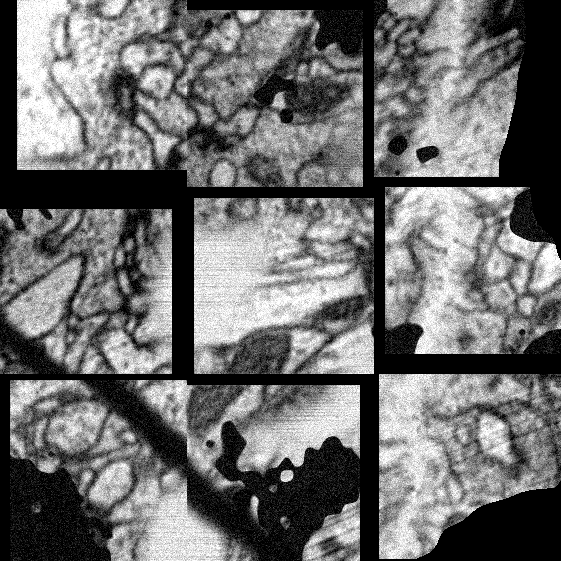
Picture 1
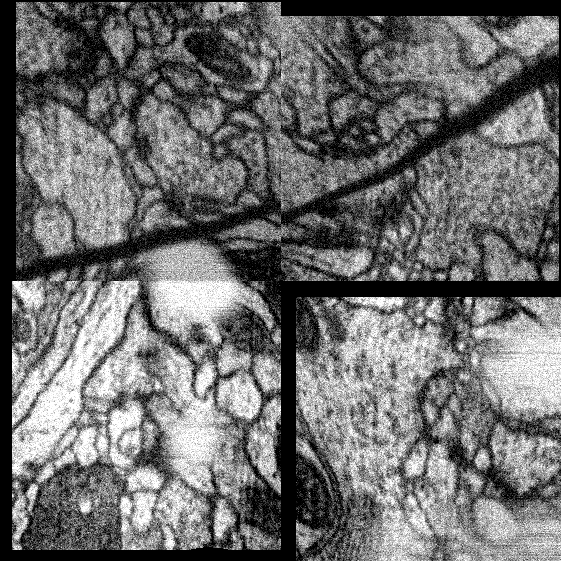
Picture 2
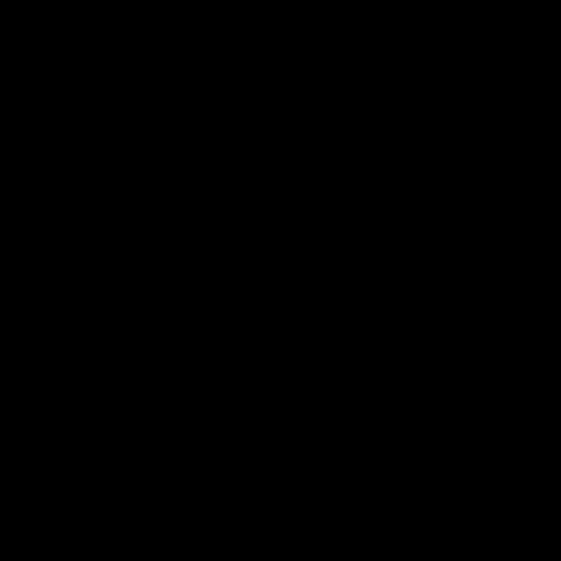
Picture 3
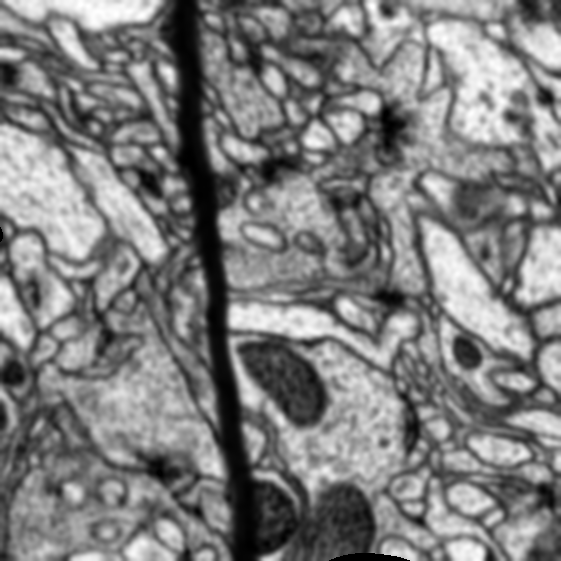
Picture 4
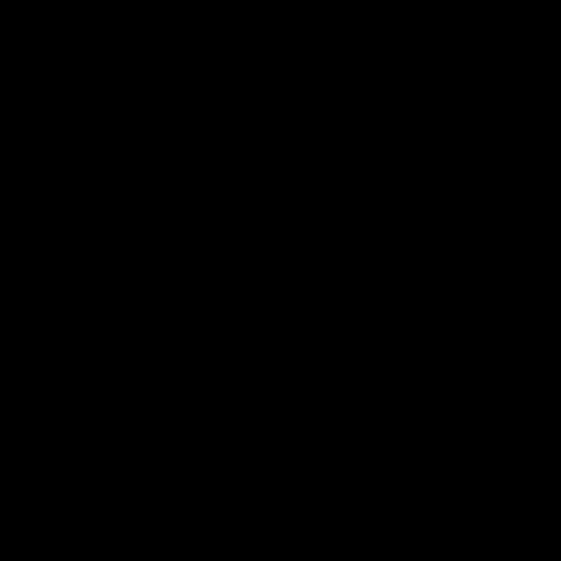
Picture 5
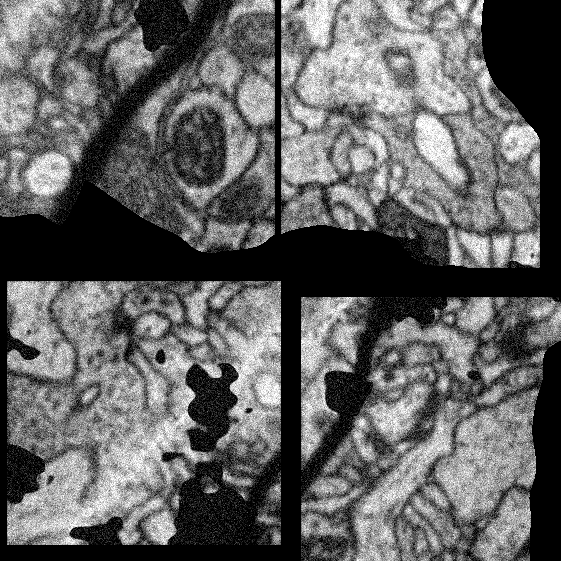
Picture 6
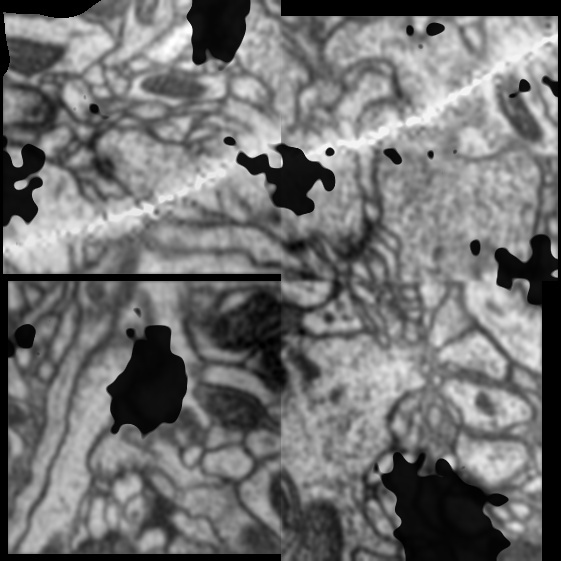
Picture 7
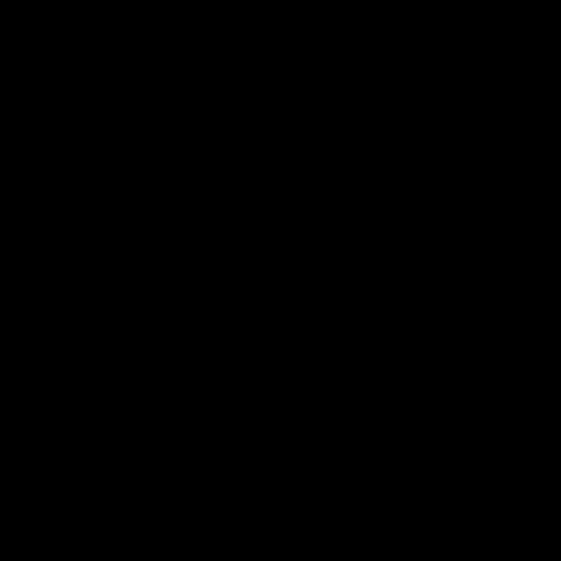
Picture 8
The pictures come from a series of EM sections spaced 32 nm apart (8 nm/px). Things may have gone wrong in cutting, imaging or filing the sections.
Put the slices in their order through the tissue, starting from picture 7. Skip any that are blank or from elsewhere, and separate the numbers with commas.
7, 2, 6, 1, 4

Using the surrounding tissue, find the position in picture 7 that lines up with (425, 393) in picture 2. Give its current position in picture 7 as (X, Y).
(395, 413)

